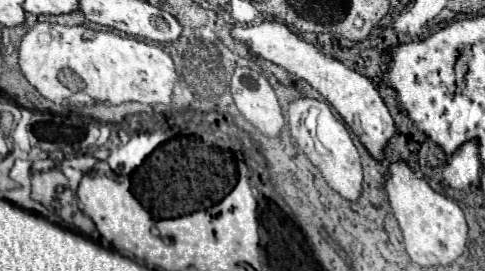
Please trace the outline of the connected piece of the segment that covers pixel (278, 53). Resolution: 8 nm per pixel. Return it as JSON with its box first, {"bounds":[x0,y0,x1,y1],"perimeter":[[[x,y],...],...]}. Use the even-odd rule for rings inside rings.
{"bounds":[232,20,396,162],"perimeter":[[[264,20],[260,24],[248,26],[248,28],[234,26],[232,36],[236,40],[250,42],[250,46],[256,54],[260,54],[262,58],[286,68],[288,72],[296,74],[298,78],[306,80],[312,88],[316,88],[324,96],[324,100],[338,110],[338,114],[344,118],[344,122],[352,128],[352,132],[366,146],[370,156],[378,162],[384,160],[384,148],[388,146],[390,138],[394,136],[396,126],[394,126],[394,120],[392,120],[384,100],[380,98],[378,90],[374,88],[374,84],[366,76],[346,68],[336,58],[332,58],[328,54],[322,54],[312,44],[308,44],[306,40],[302,40],[300,36],[290,32],[288,26],[284,26],[276,20]]]}

